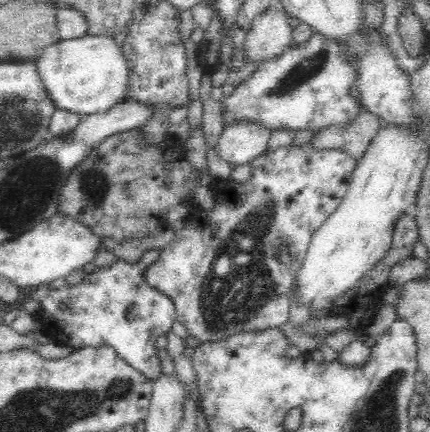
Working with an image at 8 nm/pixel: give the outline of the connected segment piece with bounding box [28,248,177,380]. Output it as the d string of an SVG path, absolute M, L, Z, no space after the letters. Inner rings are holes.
M150 248L144 252L138 262L128 262L116 257L108 266L96 266L92 272L84 274L76 284L66 284L60 288L52 288L50 283L30 286L28 298L37 300L40 304L37 312L39 328L43 329L51 340L67 344L73 349L111 344L120 357L124 357L130 365L134 365L154 380L162 372L158 338L172 331L172 324L177 321L174 299L166 295L162 289L150 284L147 278L148 267L160 256L160 253L162 248Z

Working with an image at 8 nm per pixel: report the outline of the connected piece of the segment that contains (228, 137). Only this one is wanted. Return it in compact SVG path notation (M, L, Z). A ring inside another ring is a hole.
M236 123L218 140L218 156L228 169L249 164L268 149L271 131L254 123Z

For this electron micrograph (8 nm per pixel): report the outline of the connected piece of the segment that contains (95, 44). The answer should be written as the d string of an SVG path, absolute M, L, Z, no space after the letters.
M88 34L60 39L42 48L32 61L55 108L89 115L125 100L123 92L128 71L116 39Z

